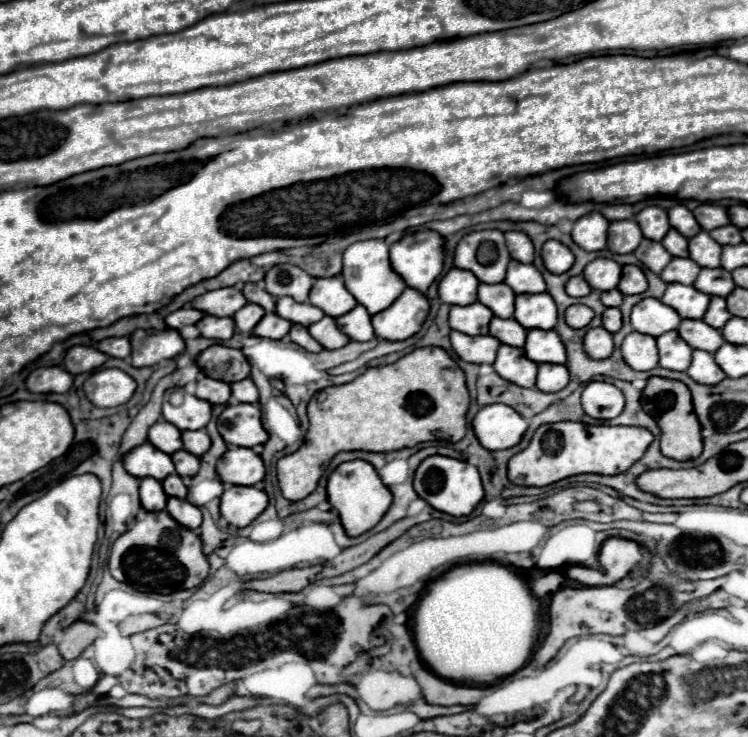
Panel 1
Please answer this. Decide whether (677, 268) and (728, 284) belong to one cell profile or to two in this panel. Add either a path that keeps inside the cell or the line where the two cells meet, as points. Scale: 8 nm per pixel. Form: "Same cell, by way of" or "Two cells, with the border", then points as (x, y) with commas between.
Two cells, with the border (693, 286), (696, 277), (700, 274), (701, 268)

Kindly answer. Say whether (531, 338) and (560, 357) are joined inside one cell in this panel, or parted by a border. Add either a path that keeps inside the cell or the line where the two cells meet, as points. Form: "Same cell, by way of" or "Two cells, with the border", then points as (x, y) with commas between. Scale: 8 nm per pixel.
Same cell, by way of (555, 349)

